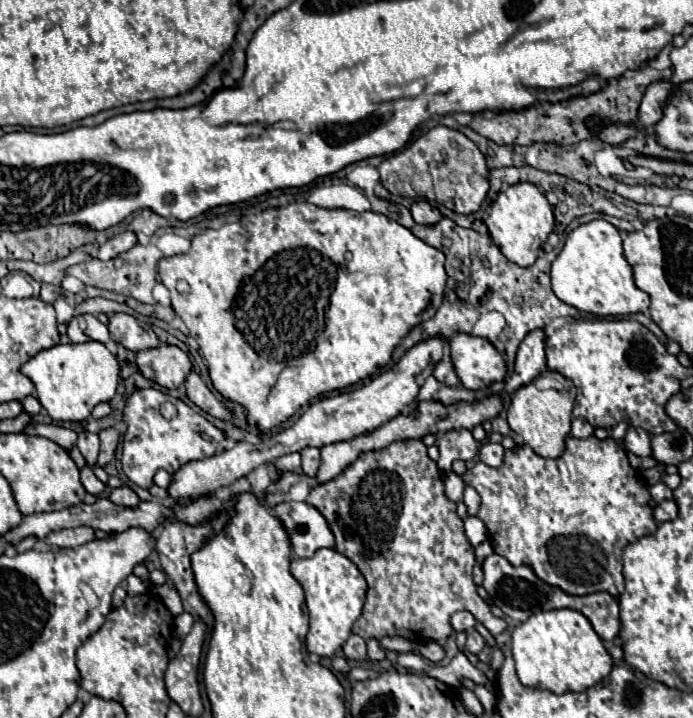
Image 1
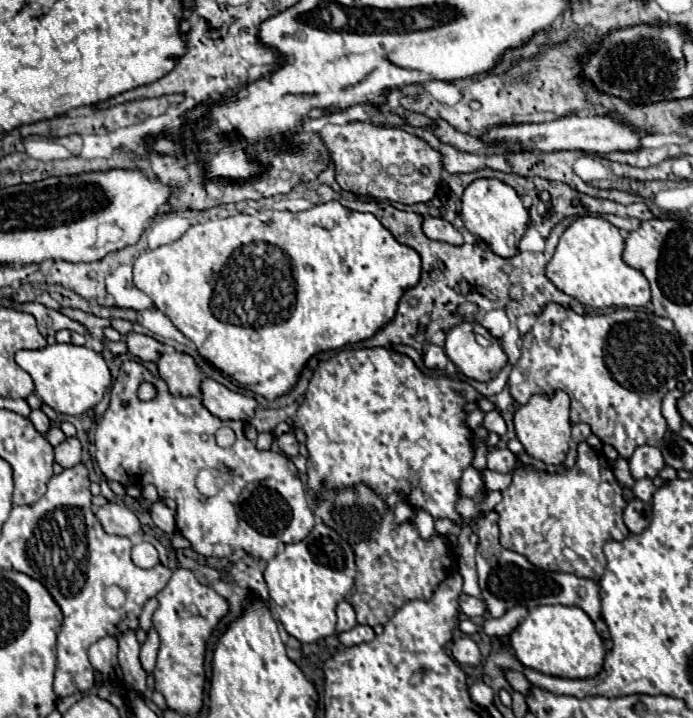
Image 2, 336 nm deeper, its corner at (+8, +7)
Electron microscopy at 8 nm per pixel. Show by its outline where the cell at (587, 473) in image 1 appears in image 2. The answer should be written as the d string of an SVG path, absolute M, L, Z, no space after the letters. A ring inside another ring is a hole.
M586 442L578 446L574 468L566 470L564 474L520 468L514 472L512 484L502 492L502 496L502 502L496 506L496 512L500 514L500 544L506 550L526 556L542 570L568 572L598 582L606 568L602 546L608 540L620 542L630 534L622 520L622 512L626 508L622 486L612 478L610 464L602 452L590 448ZM602 480L608 480L614 488L614 502L610 506L600 504L596 496ZM548 518L556 518L560 522L560 530L556 534L546 528Z

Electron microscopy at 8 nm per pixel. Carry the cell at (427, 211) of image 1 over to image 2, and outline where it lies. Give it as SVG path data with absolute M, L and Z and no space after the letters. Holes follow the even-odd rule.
M424 218L424 234L430 238L430 240L438 240L438 242L446 242L446 244L452 244L452 246L462 246L464 240L462 240L462 234L446 220L442 218Z

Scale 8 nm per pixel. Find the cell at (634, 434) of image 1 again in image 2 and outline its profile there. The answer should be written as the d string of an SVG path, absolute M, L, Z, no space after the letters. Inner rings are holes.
M654 446L636 448L636 452L628 460L628 464L630 464L630 472L632 472L634 480L640 480L640 478L650 478L652 480L666 466L660 448L654 448Z

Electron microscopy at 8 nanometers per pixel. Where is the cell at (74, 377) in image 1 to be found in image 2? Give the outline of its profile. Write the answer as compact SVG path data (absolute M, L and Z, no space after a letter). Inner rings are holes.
M52 344L42 350L20 350L16 352L16 364L32 376L38 396L50 408L68 416L80 416L92 410L102 400L106 388L112 382L104 358L86 346Z

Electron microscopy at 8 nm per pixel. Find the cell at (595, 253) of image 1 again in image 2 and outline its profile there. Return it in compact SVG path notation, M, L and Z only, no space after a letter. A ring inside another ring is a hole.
M602 216L578 218L558 242L554 258L548 264L548 278L564 294L592 308L634 308L650 302L650 286L642 272L636 272L622 260L624 238L618 228Z

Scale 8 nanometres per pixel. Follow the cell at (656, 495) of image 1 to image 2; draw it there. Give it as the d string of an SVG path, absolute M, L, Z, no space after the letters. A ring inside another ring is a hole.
M648 478L638 480L638 482L634 484L634 488L632 488L634 496L636 496L636 498L640 498L642 502L650 502L650 500L652 500L654 490L656 490L656 486L654 486L654 484L652 484L652 480L648 480Z

